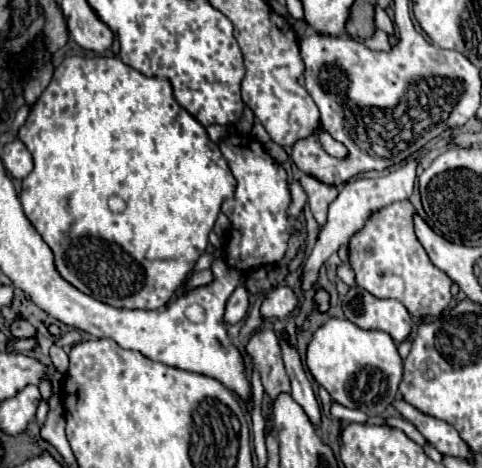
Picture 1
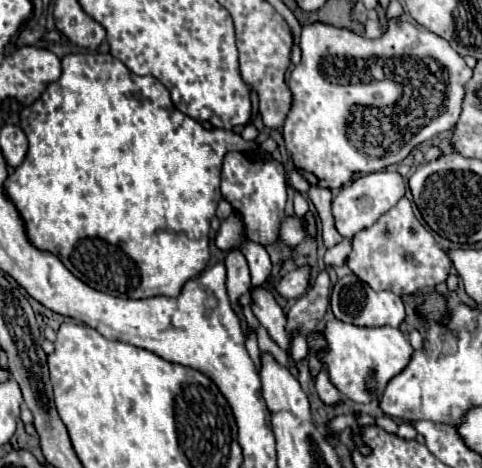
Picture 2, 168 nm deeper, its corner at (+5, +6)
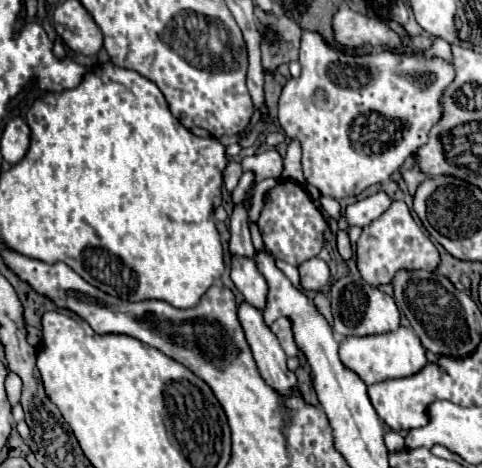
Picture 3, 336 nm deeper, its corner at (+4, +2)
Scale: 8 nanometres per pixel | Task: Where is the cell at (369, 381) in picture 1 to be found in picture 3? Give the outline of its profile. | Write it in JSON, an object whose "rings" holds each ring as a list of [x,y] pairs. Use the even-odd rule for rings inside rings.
{"rings":[[[400,326],[396,332],[376,334],[376,336],[346,336],[340,342],[340,360],[342,364],[356,372],[364,384],[376,384],[390,378],[404,378],[416,374],[426,364],[426,354],[420,344],[420,338],[412,328]]]}

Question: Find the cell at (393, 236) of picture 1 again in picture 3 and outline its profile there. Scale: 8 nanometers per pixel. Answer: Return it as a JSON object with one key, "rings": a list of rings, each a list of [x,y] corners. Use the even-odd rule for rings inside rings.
{"rings":[[[400,200],[392,202],[390,210],[376,218],[370,226],[362,228],[362,234],[356,242],[356,266],[362,276],[372,286],[392,284],[396,272],[400,270],[428,270],[434,272],[440,264],[440,252],[432,240],[418,228],[408,206]]]}

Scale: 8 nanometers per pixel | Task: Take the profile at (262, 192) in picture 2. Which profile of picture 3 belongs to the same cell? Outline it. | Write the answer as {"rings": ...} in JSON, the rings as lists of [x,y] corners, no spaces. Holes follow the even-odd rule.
{"rings":[[[230,160],[230,162],[228,162],[228,168],[224,170],[224,186],[226,186],[228,192],[232,192],[232,190],[238,186],[240,176],[242,176],[242,166],[240,166],[240,162]]]}

